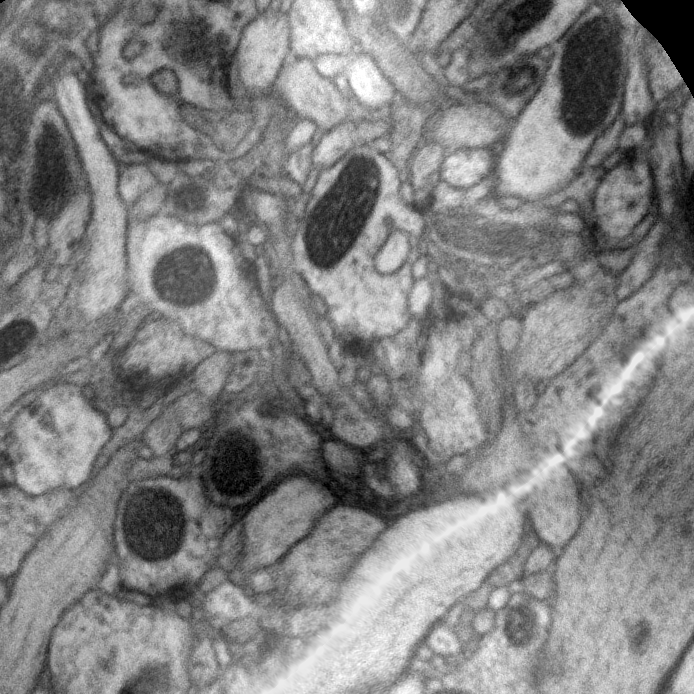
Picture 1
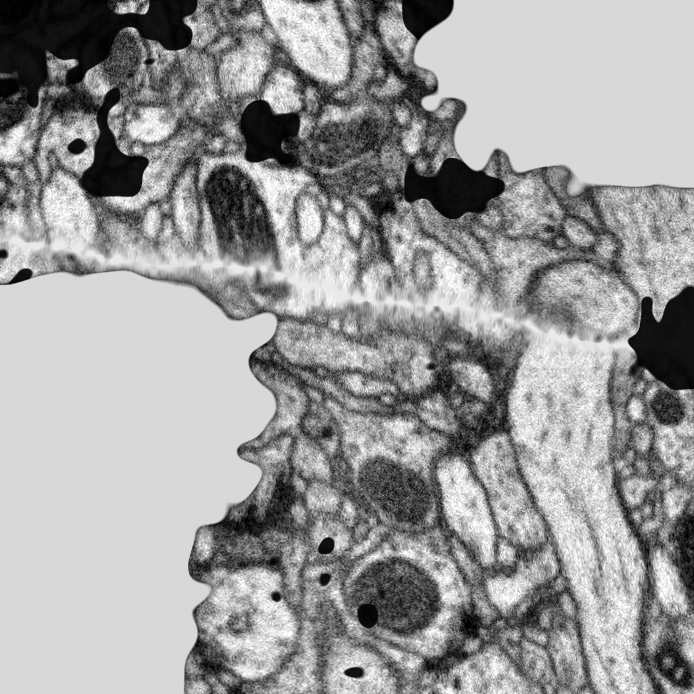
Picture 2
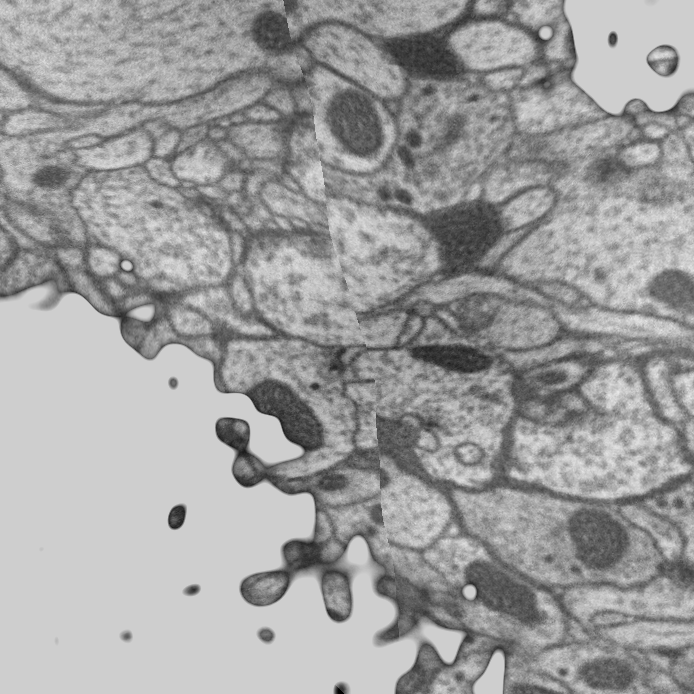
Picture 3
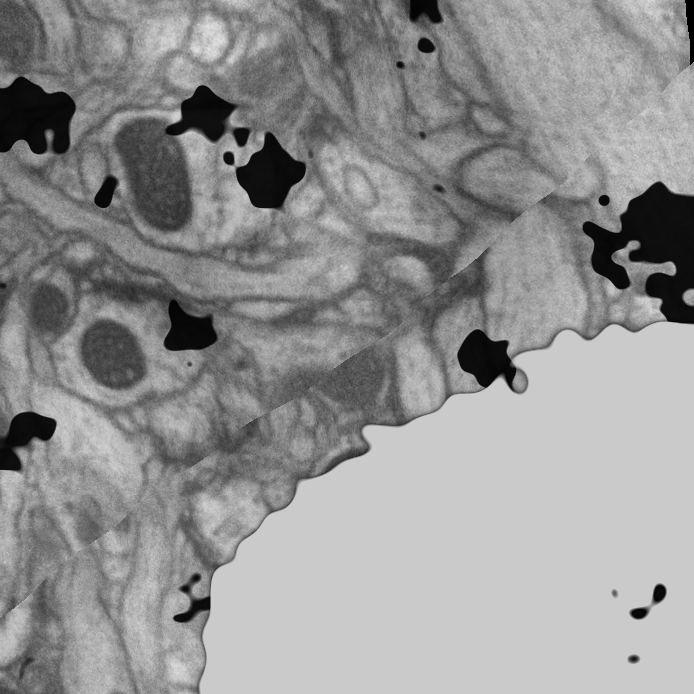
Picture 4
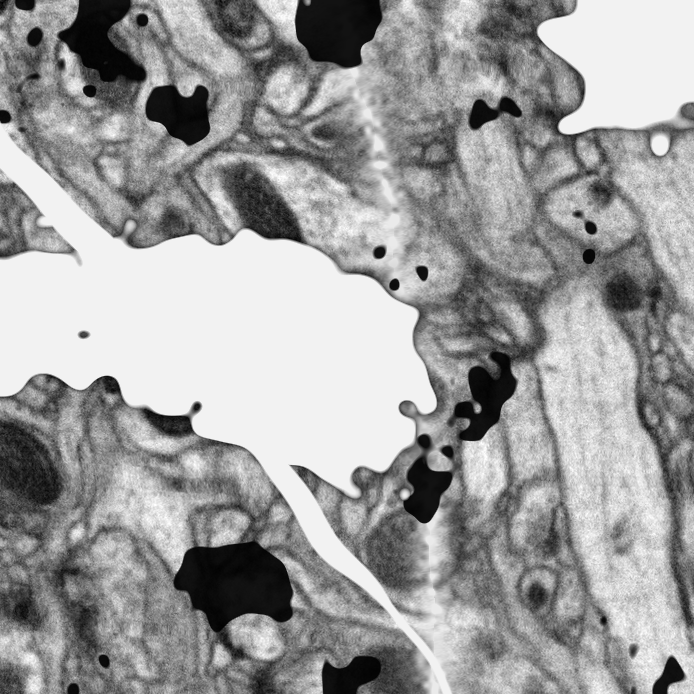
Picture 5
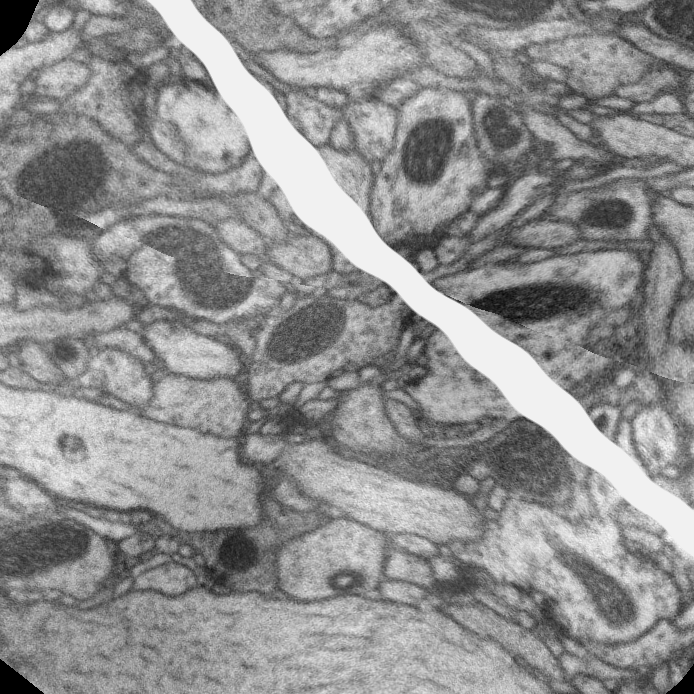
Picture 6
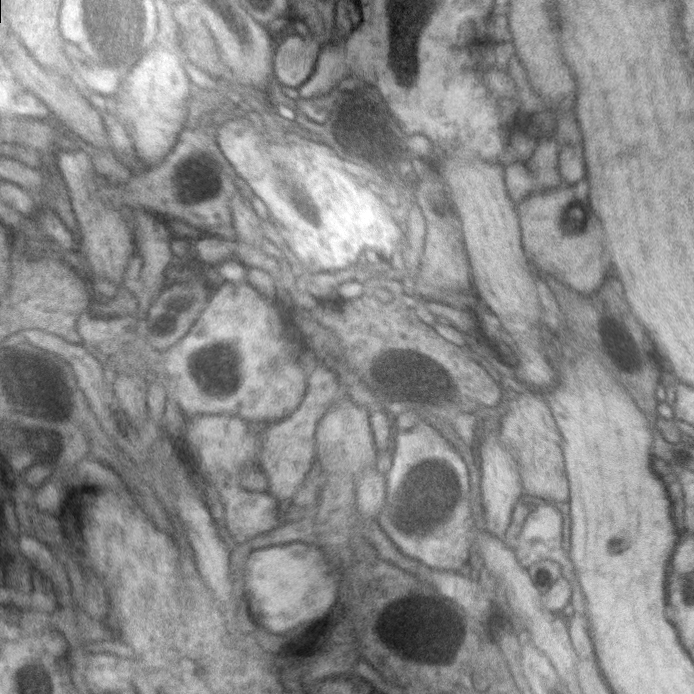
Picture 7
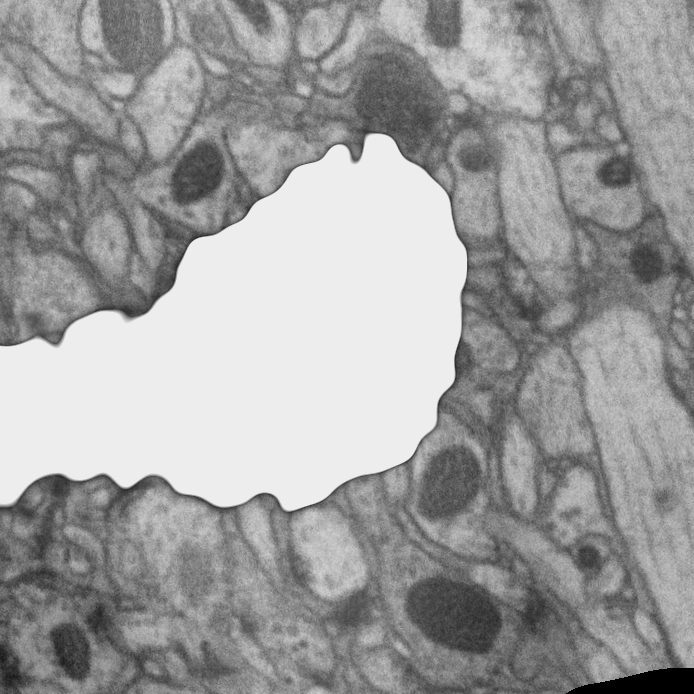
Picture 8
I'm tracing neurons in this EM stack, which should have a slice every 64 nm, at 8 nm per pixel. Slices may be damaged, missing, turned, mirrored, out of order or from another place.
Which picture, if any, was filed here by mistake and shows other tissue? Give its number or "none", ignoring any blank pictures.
3

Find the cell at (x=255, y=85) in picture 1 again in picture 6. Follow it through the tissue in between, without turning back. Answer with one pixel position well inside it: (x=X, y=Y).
(x=631, y=137)

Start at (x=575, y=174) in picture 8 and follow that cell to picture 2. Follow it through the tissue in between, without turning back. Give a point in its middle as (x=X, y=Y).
(x=591, y=293)

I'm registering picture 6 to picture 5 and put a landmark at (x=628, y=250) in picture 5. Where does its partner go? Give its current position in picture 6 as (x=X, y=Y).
(x=271, y=579)

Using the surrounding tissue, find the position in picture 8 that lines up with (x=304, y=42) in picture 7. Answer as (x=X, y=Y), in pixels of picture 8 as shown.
(x=328, y=11)

